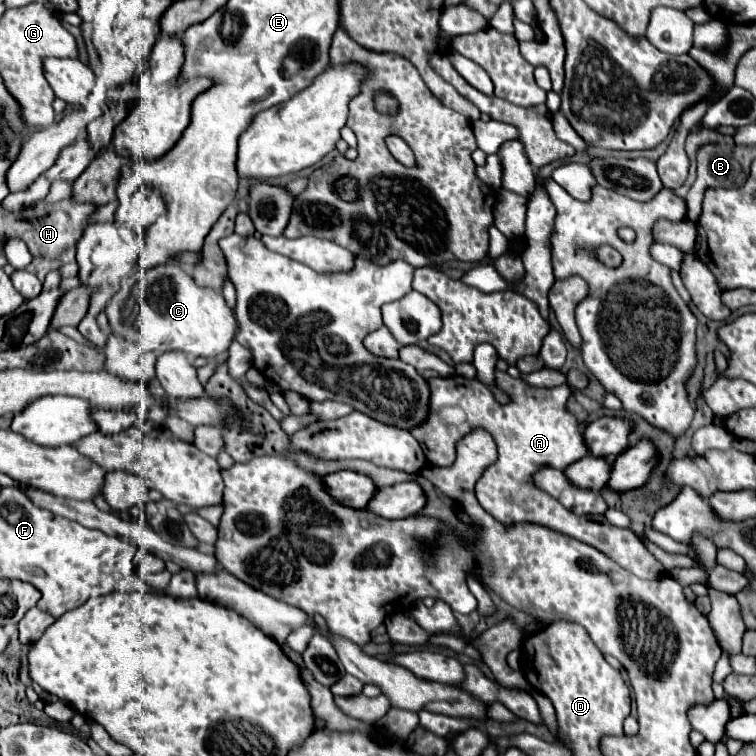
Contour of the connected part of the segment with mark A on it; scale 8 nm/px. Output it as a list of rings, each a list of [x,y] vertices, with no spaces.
[[[494,371],[496,387],[504,391],[510,401],[500,403],[494,399],[490,387],[482,381],[466,379],[460,375],[452,377],[430,377],[430,415],[426,423],[414,427],[410,433],[418,439],[424,455],[438,467],[448,467],[456,459],[456,441],[466,437],[474,429],[486,429],[498,443],[498,461],[490,465],[482,479],[476,483],[476,497],[480,505],[494,515],[500,523],[544,523],[560,533],[566,533],[582,543],[588,543],[616,561],[620,567],[632,571],[640,579],[658,579],[664,573],[662,563],[644,547],[644,543],[630,531],[608,523],[602,515],[576,517],[564,509],[554,497],[534,485],[534,473],[542,467],[564,470],[574,461],[588,453],[582,431],[578,429],[576,417],[568,411],[570,387],[560,385],[552,389],[538,389],[528,385],[524,379],[512,378],[506,371]]]

